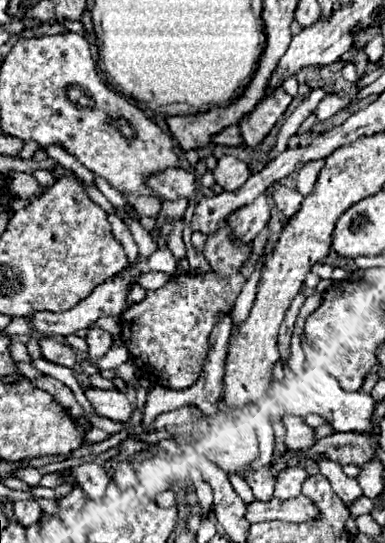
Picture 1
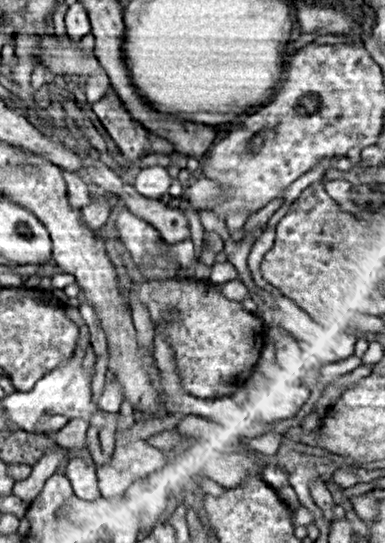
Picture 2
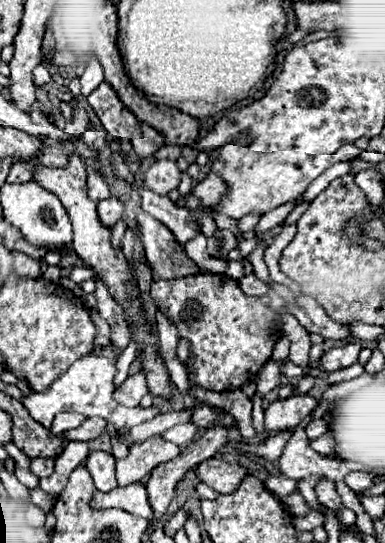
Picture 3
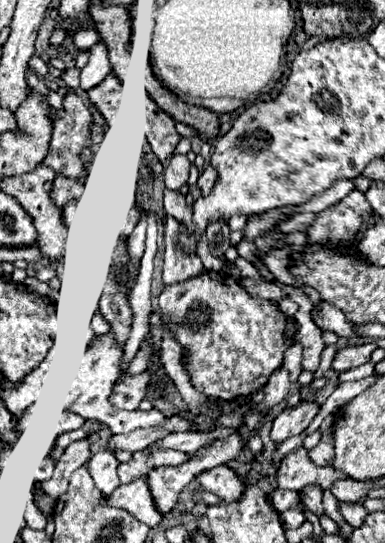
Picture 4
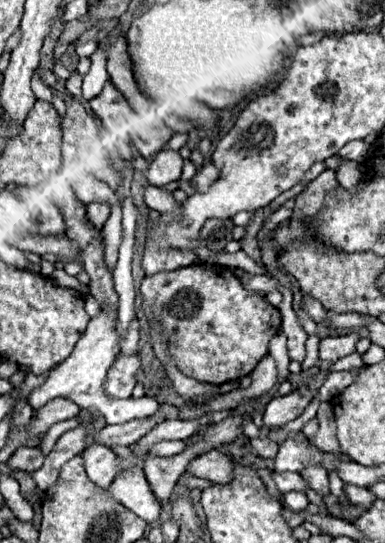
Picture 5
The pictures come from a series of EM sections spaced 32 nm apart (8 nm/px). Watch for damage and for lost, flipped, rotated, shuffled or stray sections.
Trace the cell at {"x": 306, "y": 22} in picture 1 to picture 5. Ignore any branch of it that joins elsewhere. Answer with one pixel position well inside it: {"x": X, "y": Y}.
{"x": 76, "y": 10}

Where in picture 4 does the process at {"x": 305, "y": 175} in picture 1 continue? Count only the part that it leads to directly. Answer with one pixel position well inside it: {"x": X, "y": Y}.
{"x": 64, "y": 191}

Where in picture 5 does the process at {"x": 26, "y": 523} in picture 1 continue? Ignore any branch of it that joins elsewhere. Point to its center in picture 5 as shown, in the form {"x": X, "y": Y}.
{"x": 356, "y": 495}

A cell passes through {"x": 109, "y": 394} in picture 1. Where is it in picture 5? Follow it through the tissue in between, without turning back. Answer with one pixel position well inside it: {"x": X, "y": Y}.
{"x": 282, "y": 410}

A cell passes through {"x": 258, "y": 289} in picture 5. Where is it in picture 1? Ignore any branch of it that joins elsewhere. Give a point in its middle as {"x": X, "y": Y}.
{"x": 153, "y": 280}

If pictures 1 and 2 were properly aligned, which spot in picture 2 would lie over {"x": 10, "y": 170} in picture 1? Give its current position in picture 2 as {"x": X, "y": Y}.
{"x": 374, "y": 181}

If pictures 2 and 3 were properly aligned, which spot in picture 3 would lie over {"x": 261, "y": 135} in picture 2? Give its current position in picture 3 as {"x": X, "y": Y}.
{"x": 253, "y": 129}

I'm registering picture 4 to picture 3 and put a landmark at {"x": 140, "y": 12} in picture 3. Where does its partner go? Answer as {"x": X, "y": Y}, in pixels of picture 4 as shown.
{"x": 166, "y": 16}

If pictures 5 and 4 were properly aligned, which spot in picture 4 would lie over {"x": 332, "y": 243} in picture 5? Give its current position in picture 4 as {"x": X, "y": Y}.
{"x": 364, "y": 260}

